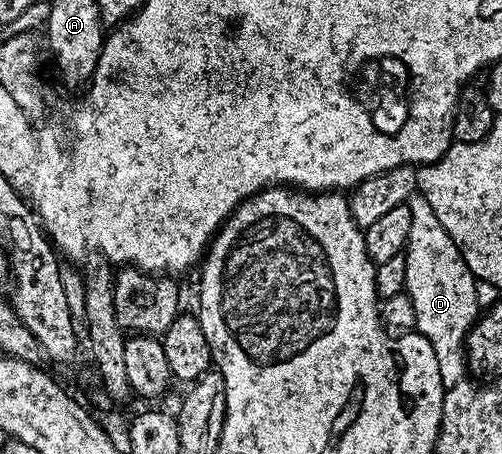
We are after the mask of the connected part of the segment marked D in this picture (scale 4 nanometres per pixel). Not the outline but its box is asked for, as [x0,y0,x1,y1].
[404,192,479,388]

